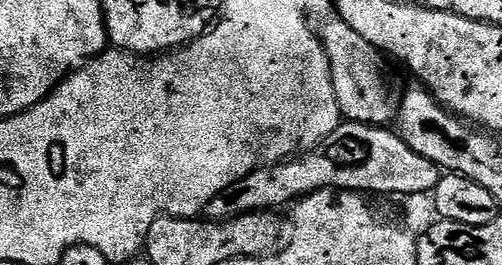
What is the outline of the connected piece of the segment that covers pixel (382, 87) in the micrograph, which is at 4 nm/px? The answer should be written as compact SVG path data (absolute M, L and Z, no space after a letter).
M331 17L320 29L322 48L330 62L330 72L334 78L334 88L338 94L338 103L342 106L342 114L352 123L373 123L386 125L397 116L399 104L396 95L390 92L390 83L386 80L384 56L360 33L355 33L349 25L337 17Z

